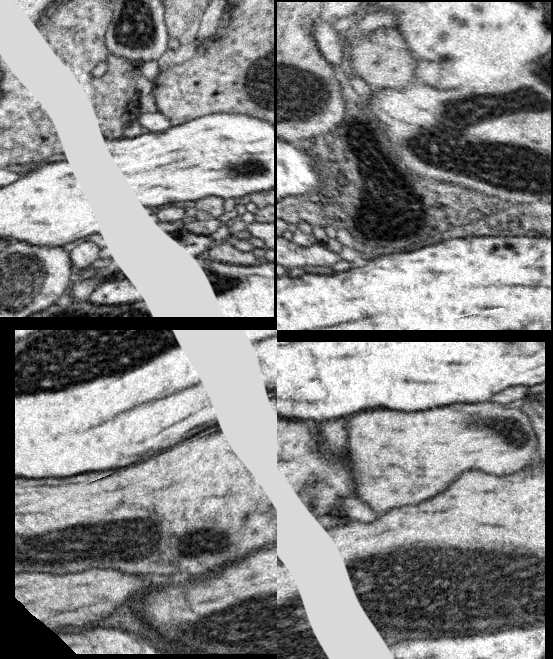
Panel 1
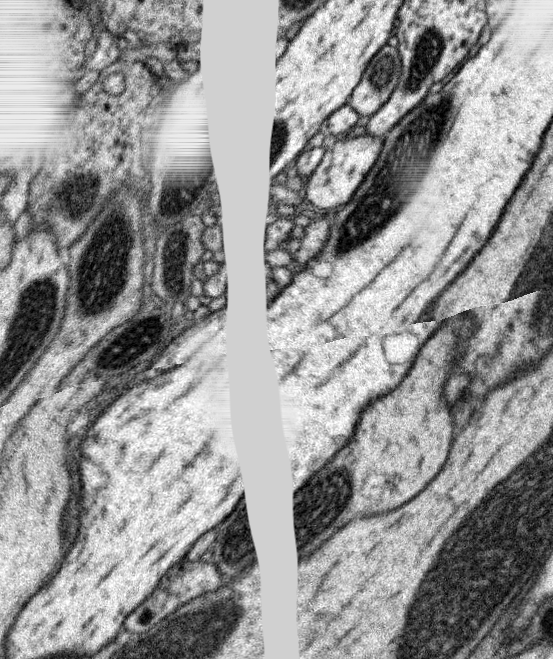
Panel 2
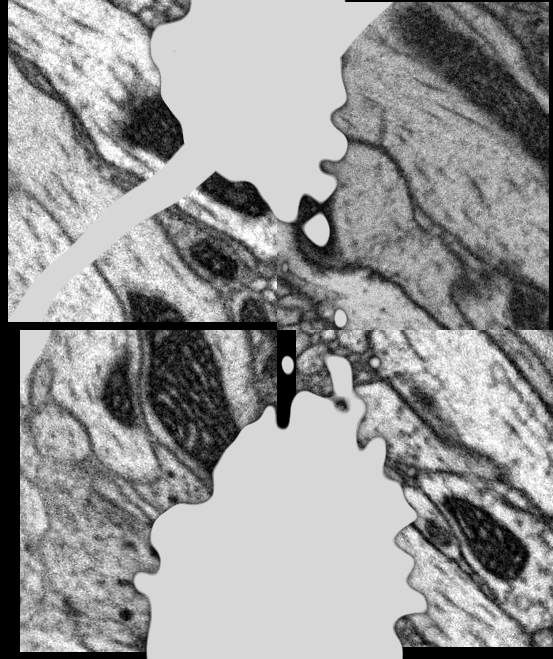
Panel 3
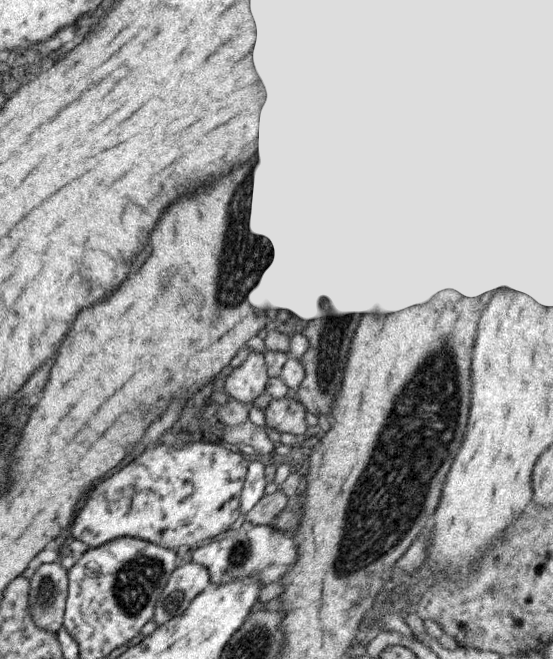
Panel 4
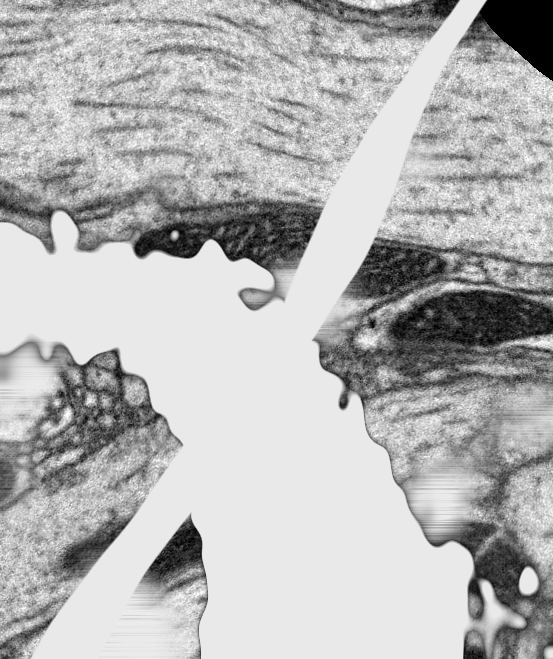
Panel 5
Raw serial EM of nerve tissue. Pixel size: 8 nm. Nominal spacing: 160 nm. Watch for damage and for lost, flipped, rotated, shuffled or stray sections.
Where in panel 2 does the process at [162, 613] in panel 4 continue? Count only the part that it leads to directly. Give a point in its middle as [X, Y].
[380, 77]

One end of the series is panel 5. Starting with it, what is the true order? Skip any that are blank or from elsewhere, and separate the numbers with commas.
5, 4, 3, 2, 1

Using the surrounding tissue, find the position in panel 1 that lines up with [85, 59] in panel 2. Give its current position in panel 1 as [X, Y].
[172, 41]

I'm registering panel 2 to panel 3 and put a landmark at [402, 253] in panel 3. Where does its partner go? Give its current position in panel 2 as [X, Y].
[448, 347]

